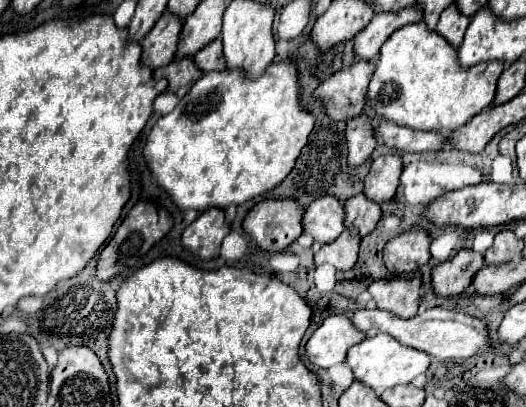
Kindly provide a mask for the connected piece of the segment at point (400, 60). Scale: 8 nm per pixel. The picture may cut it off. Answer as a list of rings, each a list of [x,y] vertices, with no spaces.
[[[419,21],[397,29],[383,43],[375,75],[369,83],[367,109],[411,129],[449,133],[493,103],[497,79],[503,69],[505,63],[497,59],[461,67],[457,63],[457,47]]]

